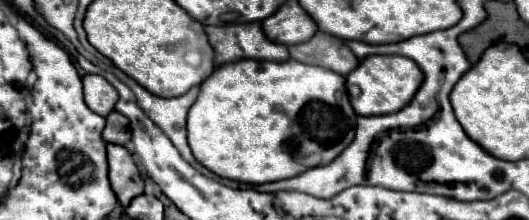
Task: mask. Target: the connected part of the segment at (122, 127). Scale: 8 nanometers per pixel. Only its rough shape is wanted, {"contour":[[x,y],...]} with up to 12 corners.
{"contour":[[119,112],[107,116],[103,140],[127,144],[131,140],[129,118]]}

